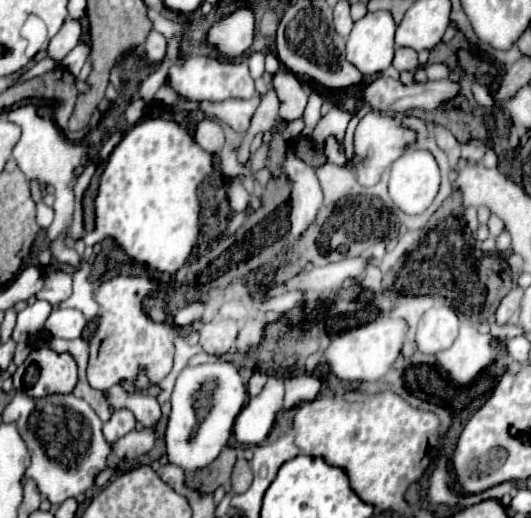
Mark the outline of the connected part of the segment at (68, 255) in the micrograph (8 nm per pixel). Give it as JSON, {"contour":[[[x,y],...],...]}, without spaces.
{"contour":[[[62,236],[56,238],[54,242],[50,243],[52,253],[59,264],[70,264],[76,266],[79,256],[75,250],[66,248]]]}

